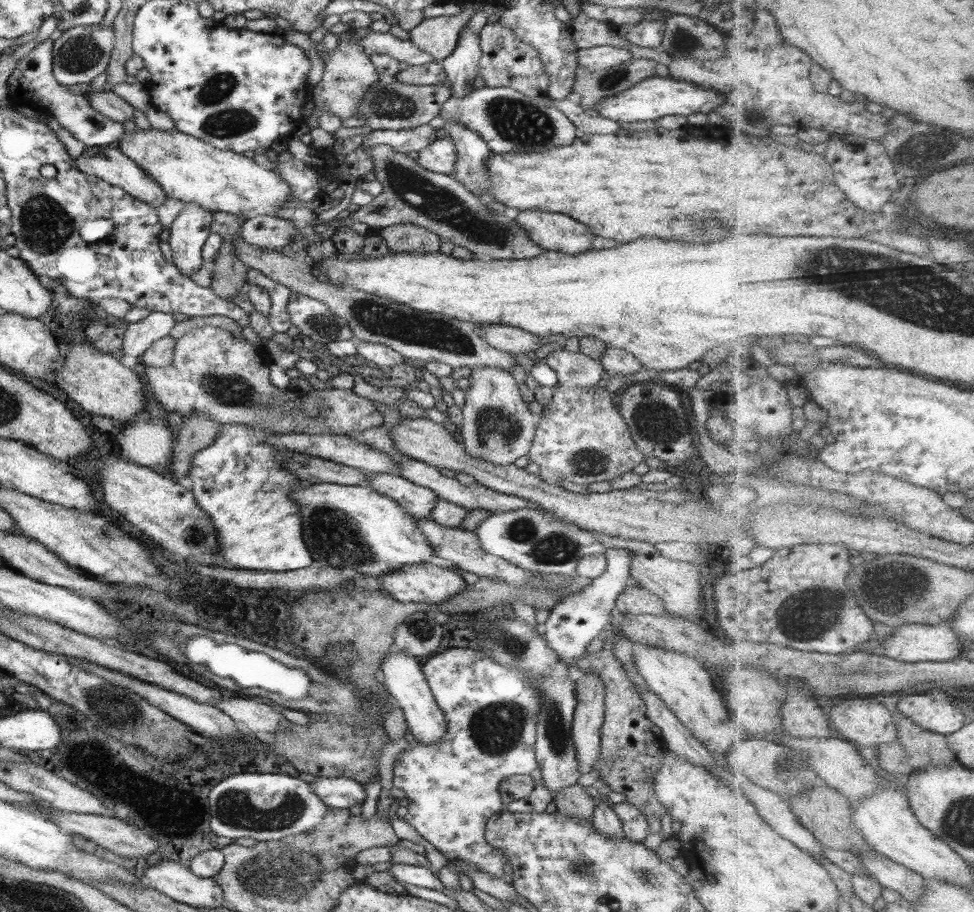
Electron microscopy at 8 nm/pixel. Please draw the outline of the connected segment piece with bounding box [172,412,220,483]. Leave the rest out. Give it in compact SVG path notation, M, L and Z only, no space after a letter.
M202 412L184 418L172 453L172 478L176 482L187 483L194 456L216 440L219 426L218 422Z

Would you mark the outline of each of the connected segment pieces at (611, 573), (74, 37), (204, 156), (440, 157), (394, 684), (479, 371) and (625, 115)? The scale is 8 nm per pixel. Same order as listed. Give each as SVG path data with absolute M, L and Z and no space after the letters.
M606 548L604 554L607 559L606 571L586 585L586 588L560 599L541 627L549 648L556 651L560 661L566 663L572 671L578 668L576 657L586 652L586 647L592 640L603 636L604 628L610 628L612 614L616 611L616 599L630 582L632 552L626 548Z
M100 25L74 26L63 32L62 37L53 44L53 75L56 81L63 86L91 83L91 81L106 71L111 60L114 34L113 26Z
M150 127L148 130L137 129L133 134L128 134L116 142L115 145L140 166L155 182L164 189L170 198L196 203L199 207L211 211L224 211L235 214L240 219L251 219L258 215L274 215L282 208L285 201L290 201L290 186L283 182L271 167L256 164L253 159L236 154L229 150L220 150L208 142L194 138L178 129L162 131Z
M445 133L419 152L417 164L437 174L451 175L456 163L454 140Z
M393 647L380 663L380 675L384 686L388 688L388 694L394 696L394 703L402 708L409 732L414 735L415 740L430 745L446 733L446 718L431 692L422 672L422 665L417 657Z
M486 366L472 368L468 379L470 386L464 392L463 420L459 426L464 450L472 458L488 460L498 466L508 466L526 456L540 425L540 416L528 409L516 380L507 370Z
M659 76L642 80L639 84L632 86L629 90L600 98L596 102L596 111L592 114L612 119L616 122L631 122L633 124L645 122L645 120L656 120L666 116L690 116L690 114L712 115L712 110L718 108L720 104L726 103L724 95L711 90L710 88L700 88L690 82L674 80L671 77L661 78Z

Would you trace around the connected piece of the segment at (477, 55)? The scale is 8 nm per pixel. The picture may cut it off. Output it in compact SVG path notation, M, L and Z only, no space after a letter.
M467 26L459 37L456 49L441 62L448 77L447 88L452 99L462 99L474 91L474 78L478 78L479 61L482 57L479 36Z

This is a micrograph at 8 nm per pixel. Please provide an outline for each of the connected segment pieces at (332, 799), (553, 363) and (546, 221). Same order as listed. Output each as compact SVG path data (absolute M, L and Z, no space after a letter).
M316 777L311 783L313 792L328 807L350 808L364 803L365 788L360 781L346 777Z
M564 348L552 350L543 360L558 373L557 385L592 387L599 384L605 370L596 359Z
M522 210L516 216L516 222L540 247L564 254L574 255L590 251L596 237L590 234L588 226L584 226L582 222L576 222L566 214Z

